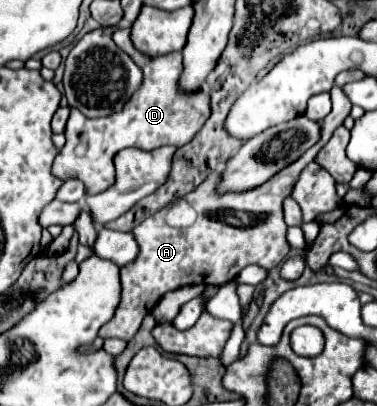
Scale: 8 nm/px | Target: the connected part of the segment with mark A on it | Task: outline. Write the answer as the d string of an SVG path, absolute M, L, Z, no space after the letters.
M338 86L330 90L330 96L332 96L332 112L320 122L320 140L316 142L316 146L304 152L296 162L280 170L276 178L270 178L264 186L258 186L256 190L248 190L244 194L216 196L214 188L220 174L212 174L212 178L204 180L204 184L200 184L194 192L184 196L184 202L188 202L196 212L196 220L190 226L186 228L170 226L166 222L166 214L170 208L164 208L154 216L146 218L142 224L138 224L132 230L138 240L140 254L136 262L120 268L122 302L114 318L100 328L98 336L102 338L118 336L128 342L134 338L142 320L148 316L148 312L152 312L152 308L166 292L192 284L222 286L232 282L240 274L240 270L250 264L258 264L270 270L288 258L290 242L286 240L288 226L284 222L284 208L282 208L284 198L292 194L294 184L300 172L304 170L304 166L310 164L316 158L316 154L326 146L334 130L342 126L344 118L350 114L352 108L352 104Z

